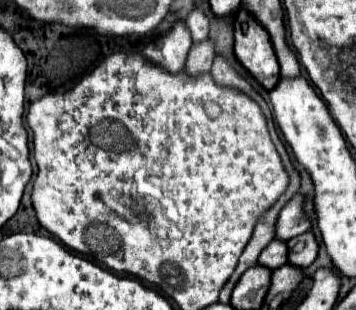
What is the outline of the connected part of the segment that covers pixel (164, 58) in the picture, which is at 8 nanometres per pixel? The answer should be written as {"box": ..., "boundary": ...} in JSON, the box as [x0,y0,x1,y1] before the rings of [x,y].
{"box":[142,22,192,74],"boundary":[[[176,22],[162,40],[158,40],[156,44],[148,44],[142,54],[152,64],[156,64],[160,68],[164,66],[164,70],[176,74],[184,68],[190,46],[192,46],[190,32],[186,30],[184,22]]]}

